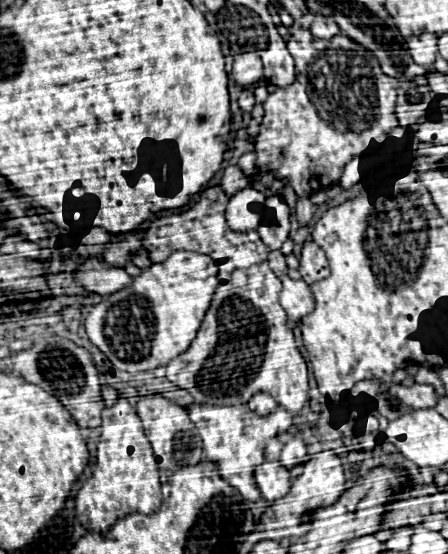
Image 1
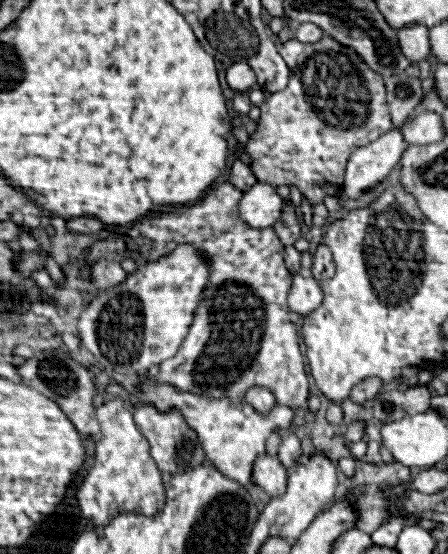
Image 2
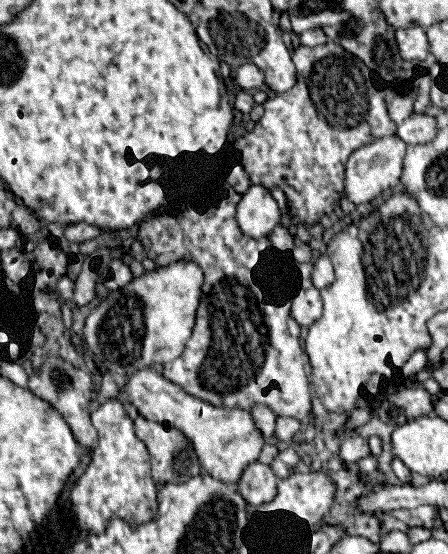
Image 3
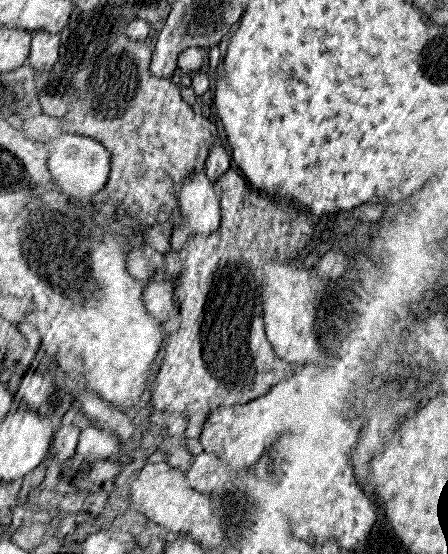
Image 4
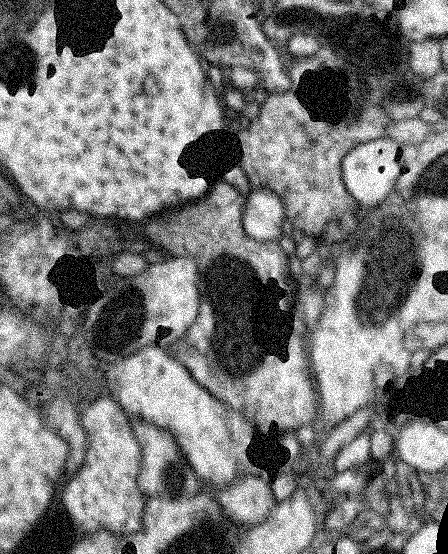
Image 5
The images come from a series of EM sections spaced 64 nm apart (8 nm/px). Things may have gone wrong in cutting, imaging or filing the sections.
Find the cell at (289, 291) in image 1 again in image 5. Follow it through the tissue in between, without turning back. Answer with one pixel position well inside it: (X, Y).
(314, 303)

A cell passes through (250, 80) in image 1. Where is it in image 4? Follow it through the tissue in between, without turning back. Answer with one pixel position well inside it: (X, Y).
(189, 61)

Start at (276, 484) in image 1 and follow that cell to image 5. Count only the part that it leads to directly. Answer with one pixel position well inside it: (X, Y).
(248, 500)

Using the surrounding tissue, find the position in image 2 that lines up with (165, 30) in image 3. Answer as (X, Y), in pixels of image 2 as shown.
(164, 31)

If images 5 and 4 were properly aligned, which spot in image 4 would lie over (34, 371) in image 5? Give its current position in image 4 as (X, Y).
(410, 380)

